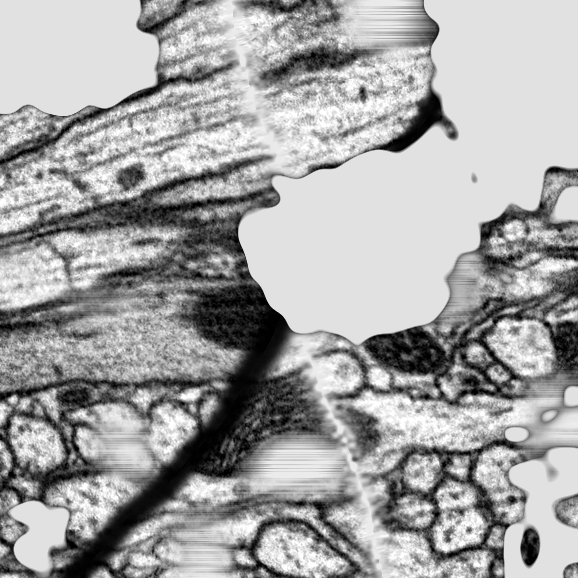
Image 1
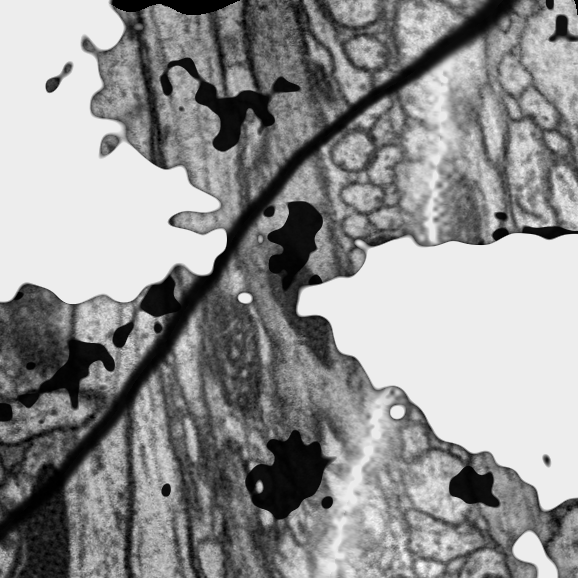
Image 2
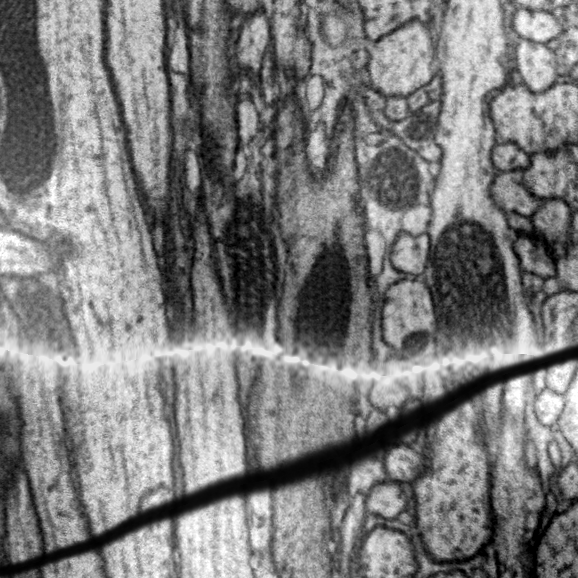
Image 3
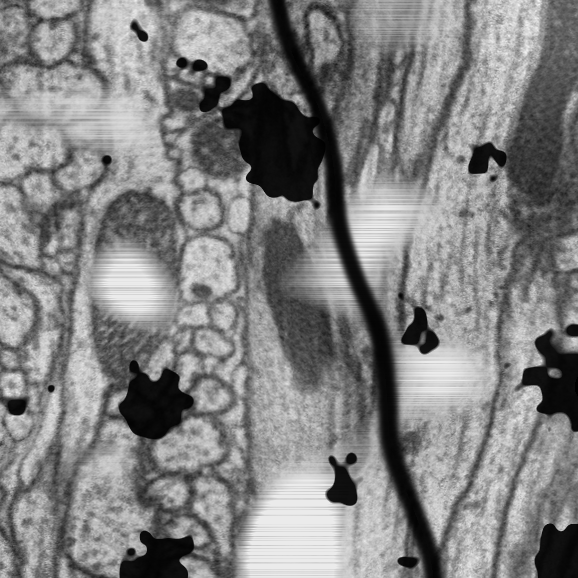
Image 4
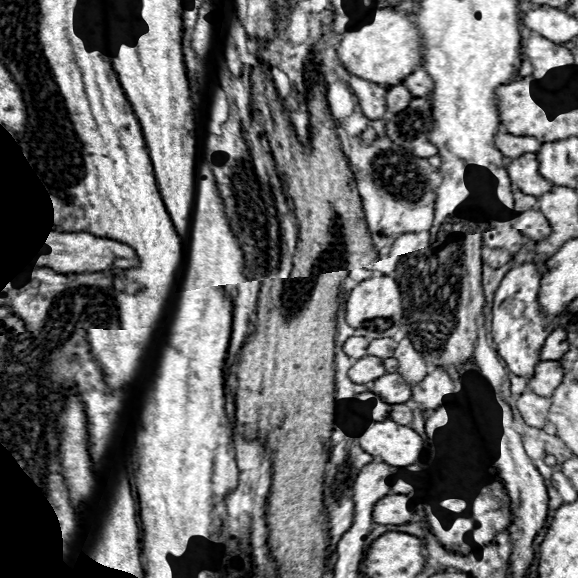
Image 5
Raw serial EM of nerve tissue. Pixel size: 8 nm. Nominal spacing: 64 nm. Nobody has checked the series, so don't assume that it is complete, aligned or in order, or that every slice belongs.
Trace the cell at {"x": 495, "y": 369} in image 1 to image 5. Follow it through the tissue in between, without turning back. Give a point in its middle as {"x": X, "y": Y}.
{"x": 398, "y": 97}

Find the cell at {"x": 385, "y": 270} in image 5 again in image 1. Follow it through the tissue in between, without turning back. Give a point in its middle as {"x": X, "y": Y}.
{"x": 339, "y": 373}

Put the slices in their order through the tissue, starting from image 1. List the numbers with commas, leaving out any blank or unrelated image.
1, 4, 3, 2, 5

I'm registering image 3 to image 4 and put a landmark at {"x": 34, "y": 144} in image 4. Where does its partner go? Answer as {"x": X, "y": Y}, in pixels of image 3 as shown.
{"x": 552, "y": 167}

